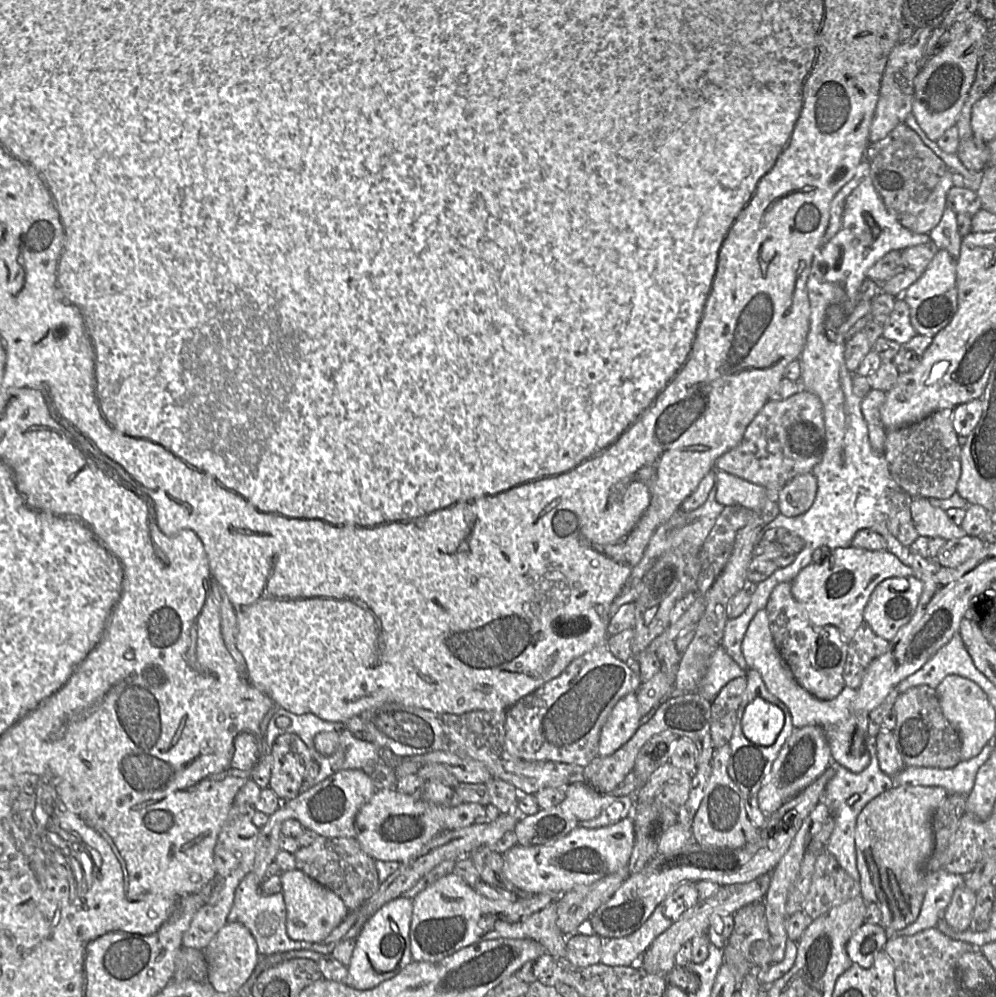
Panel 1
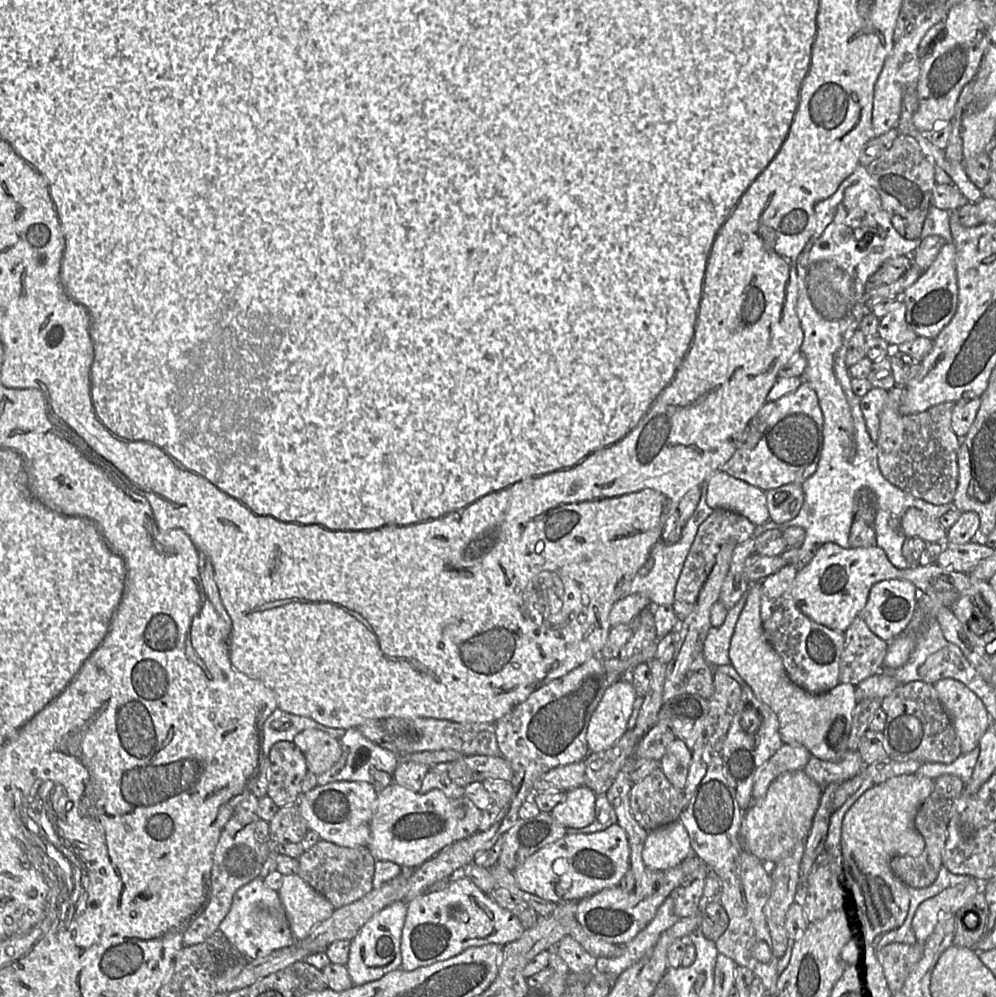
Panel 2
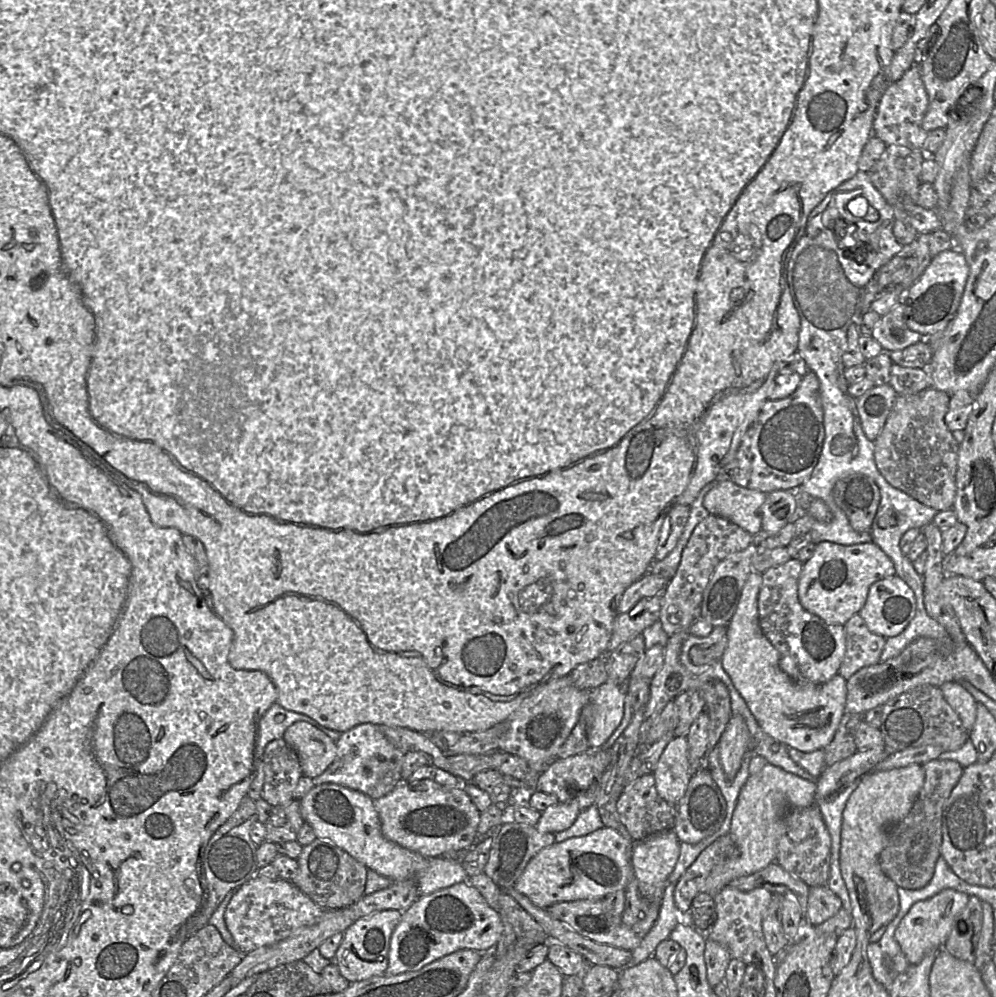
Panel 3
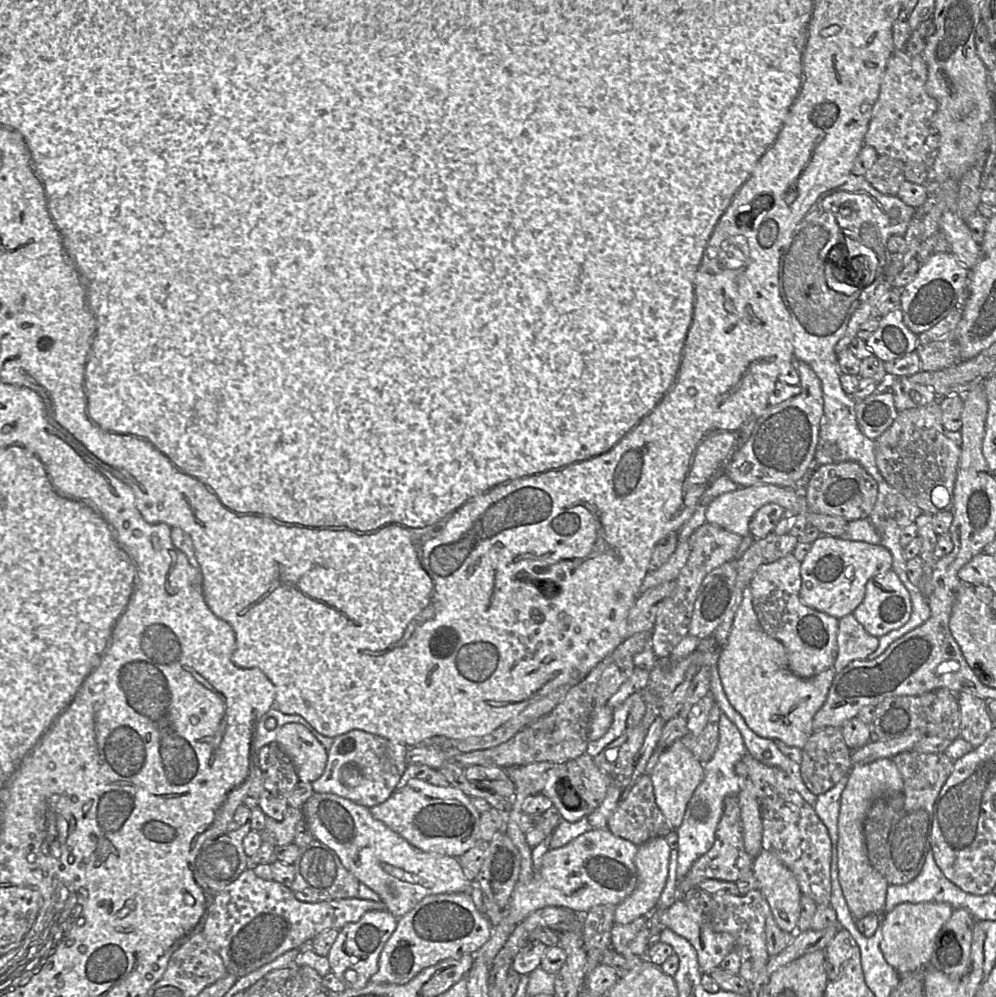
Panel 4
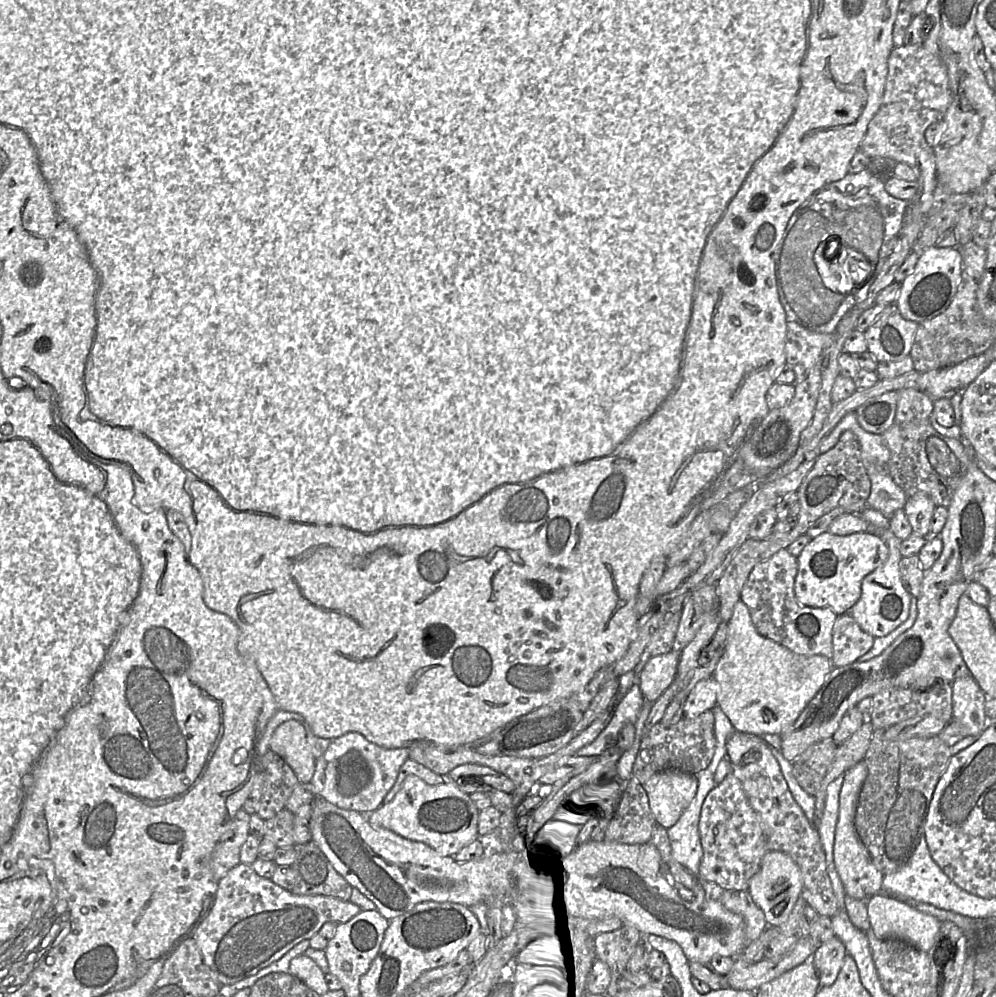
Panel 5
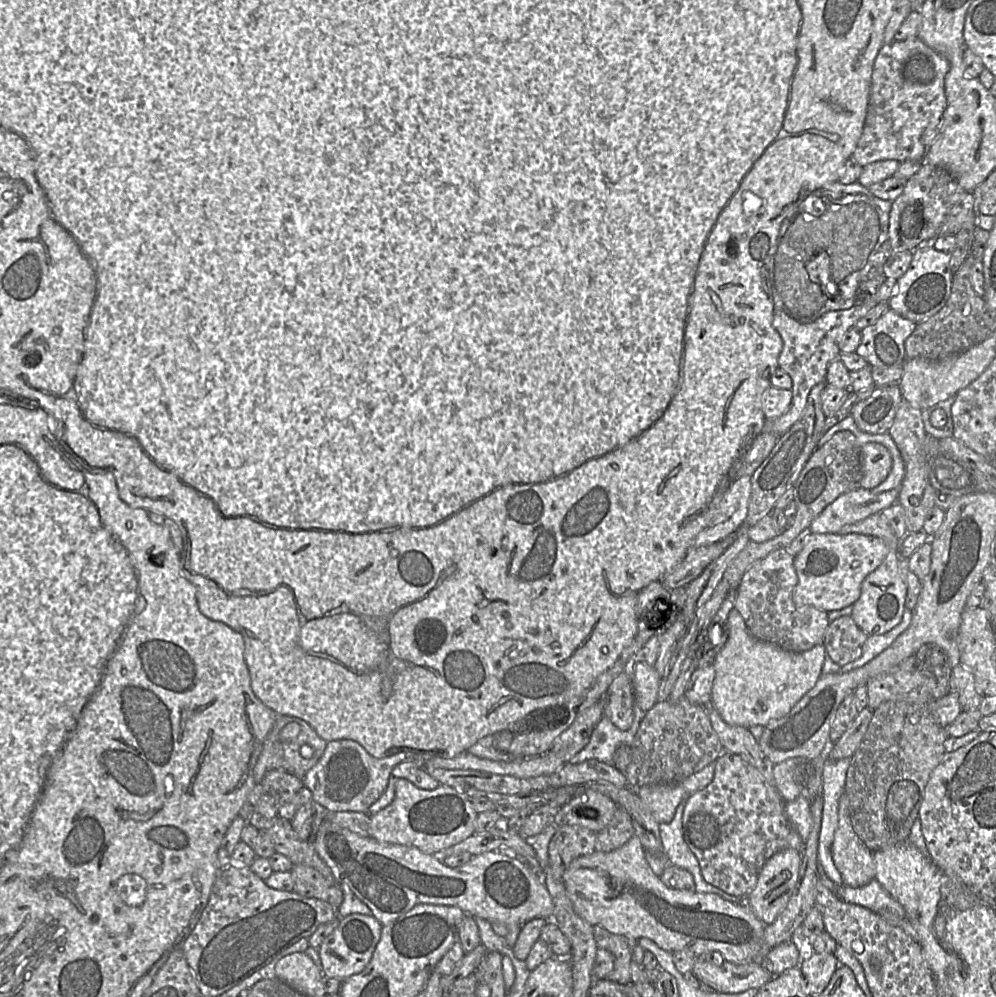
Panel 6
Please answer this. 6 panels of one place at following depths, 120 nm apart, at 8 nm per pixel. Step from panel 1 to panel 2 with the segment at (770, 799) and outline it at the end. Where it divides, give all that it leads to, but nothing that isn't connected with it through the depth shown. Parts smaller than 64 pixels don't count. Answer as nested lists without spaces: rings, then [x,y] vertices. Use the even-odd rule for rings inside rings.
[[[783,744],[757,772],[753,784],[754,801],[766,795],[770,784],[780,774],[803,770],[811,757],[812,755],[804,746]]]

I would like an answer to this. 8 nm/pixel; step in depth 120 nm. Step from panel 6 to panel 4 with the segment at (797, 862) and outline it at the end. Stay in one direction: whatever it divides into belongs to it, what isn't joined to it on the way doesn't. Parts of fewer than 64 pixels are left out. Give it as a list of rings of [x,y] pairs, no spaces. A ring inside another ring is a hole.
[[[762,849],[754,858],[752,873],[779,928],[795,934],[802,893],[794,874],[775,854],[766,849]]]

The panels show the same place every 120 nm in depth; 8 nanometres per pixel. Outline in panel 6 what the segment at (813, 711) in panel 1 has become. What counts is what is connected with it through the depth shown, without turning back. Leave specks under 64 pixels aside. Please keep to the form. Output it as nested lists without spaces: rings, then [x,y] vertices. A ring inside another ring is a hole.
[[[735,608],[729,612],[727,622],[727,640],[714,661],[713,707],[728,724],[746,728],[765,726],[773,719],[784,717],[821,677],[826,655],[824,644],[796,653],[760,641],[751,634]]]

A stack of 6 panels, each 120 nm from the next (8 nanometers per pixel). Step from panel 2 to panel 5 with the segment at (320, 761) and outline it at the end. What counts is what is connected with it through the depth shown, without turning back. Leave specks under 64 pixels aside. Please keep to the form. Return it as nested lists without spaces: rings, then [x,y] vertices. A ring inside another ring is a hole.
[[[288,720],[274,731],[269,750],[283,758],[292,768],[300,783],[311,781],[316,758],[306,739],[306,731],[297,720]]]

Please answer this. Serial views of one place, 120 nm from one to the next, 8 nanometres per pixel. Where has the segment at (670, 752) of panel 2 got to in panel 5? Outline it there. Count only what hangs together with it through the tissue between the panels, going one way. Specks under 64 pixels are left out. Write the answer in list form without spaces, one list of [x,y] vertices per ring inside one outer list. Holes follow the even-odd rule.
[[[666,769],[655,773],[642,785],[657,824],[668,829],[679,820],[694,798],[698,779],[691,773]]]

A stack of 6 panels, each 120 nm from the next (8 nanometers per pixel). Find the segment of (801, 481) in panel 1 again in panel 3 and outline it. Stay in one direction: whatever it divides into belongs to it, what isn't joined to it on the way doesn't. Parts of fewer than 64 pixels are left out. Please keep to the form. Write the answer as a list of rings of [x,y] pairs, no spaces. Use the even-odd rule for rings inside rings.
[[[776,490],[767,494],[761,506],[762,532],[771,536],[798,518],[798,505],[793,491]]]

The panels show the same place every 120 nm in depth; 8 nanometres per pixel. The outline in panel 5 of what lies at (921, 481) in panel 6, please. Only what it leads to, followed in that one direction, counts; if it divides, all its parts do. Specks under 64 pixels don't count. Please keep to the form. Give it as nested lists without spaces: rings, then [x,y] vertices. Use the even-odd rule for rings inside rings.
[[[917,388],[898,391],[895,423],[929,420],[934,410],[934,400]],[[923,492],[907,498],[903,508],[912,527],[912,534],[927,539],[930,536],[930,525],[936,506],[932,499]]]

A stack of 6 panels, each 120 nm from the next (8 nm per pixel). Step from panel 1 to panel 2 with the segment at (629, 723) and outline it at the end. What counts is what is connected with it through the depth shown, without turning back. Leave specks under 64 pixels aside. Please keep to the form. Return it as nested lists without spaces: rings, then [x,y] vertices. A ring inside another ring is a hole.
[[[627,676],[606,689],[587,727],[586,740],[590,753],[607,750],[626,733],[636,697]]]

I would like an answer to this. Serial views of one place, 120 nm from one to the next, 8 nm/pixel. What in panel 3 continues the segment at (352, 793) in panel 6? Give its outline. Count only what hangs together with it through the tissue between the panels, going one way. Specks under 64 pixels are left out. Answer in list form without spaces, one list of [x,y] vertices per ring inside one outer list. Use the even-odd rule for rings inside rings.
[[[360,724],[343,732],[336,743],[336,757],[324,773],[313,778],[315,786],[338,784],[362,792],[373,800],[388,794],[402,780],[404,754],[391,744],[379,728],[380,725]]]

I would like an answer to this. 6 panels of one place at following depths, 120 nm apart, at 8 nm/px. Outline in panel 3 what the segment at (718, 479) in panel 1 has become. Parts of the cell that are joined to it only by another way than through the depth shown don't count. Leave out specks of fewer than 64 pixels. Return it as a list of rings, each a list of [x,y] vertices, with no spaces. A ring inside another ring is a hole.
[[[719,481],[704,498],[704,507],[711,515],[723,517],[751,535],[762,531],[761,506],[767,494]]]

